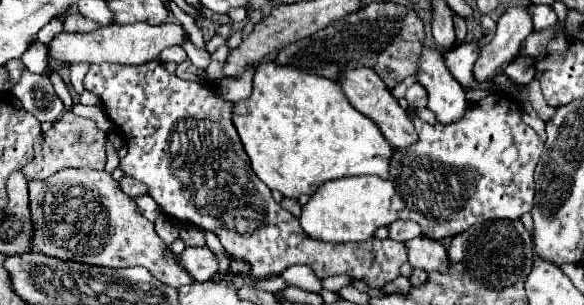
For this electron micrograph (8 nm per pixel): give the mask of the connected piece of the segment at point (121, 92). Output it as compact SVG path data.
M155 59L137 67L119 63L91 65L85 77L85 89L101 97L103 107L107 105L107 117L117 129L121 129L127 155L121 159L119 169L125 175L145 183L149 195L159 203L165 215L215 233L233 259L243 259L251 265L251 275L255 279L281 275L287 267L297 263L311 267L319 279L349 275L353 281L365 281L369 287L383 287L401 275L399 267L407 261L407 249L401 241L371 237L361 243L331 245L305 235L299 221L289 211L281 209L281 205L271 197L271 189L267 189L259 177L255 177L255 171L249 165L251 161L231 119L233 103L223 101L211 83L179 79L177 75L167 73L163 63Z

